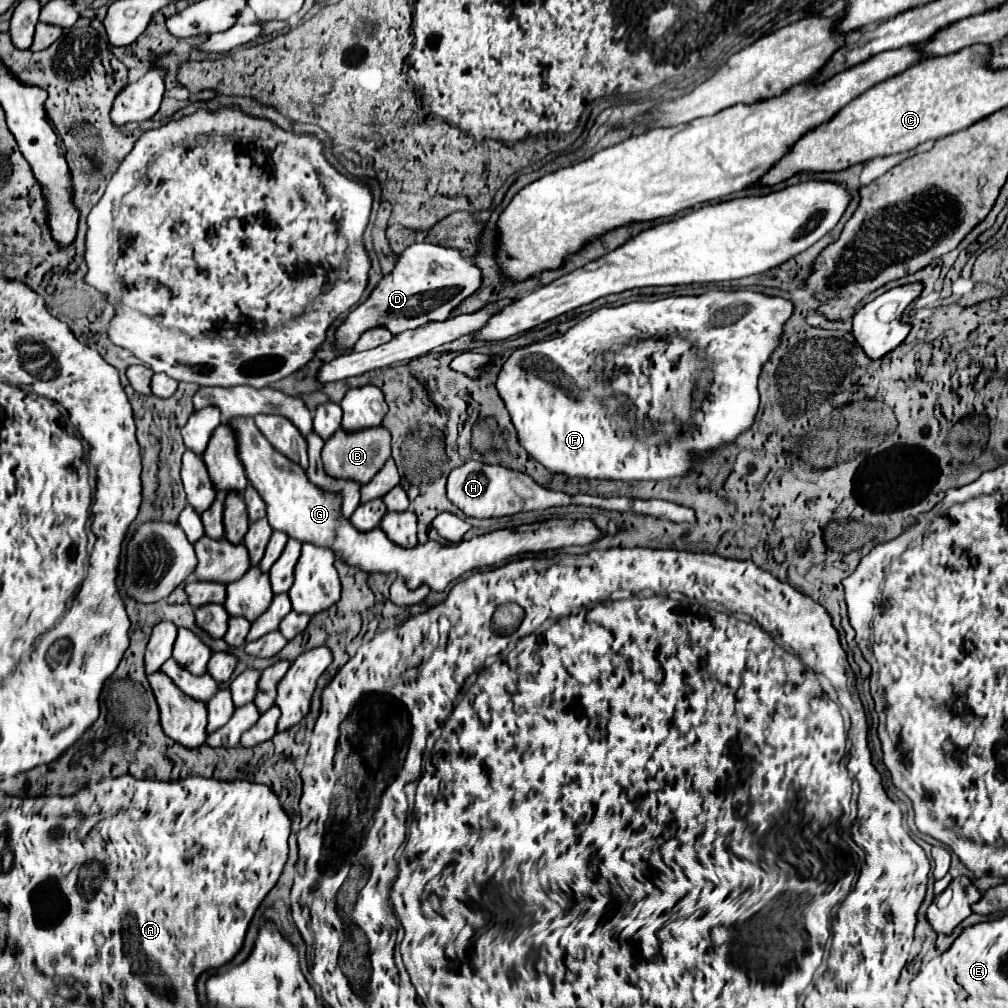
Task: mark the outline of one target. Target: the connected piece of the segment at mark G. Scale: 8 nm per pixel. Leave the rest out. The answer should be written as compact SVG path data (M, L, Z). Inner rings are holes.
M236 417L230 419L230 425L238 433L238 453L244 463L244 471L248 481L258 489L264 503L268 505L268 521L274 531L288 533L288 537L298 539L300 543L310 541L312 545L322 545L340 555L346 565L358 567L366 573L396 573L406 581L408 589L418 589L420 585L428 585L432 591L442 593L452 581L462 577L466 571L500 565L510 557L524 553L538 553L548 549L562 549L572 545L586 545L600 537L600 531L592 521L568 521L568 519L550 519L532 525L520 525L512 529L500 529L494 533L486 533L474 537L470 541L460 541L458 545L440 545L436 541L428 541L424 545L416 545L412 549L402 549L400 545L390 543L386 533L380 527L370 531L358 531L342 515L342 493L324 491L314 485L306 477L306 469L294 465L286 455L278 453L266 437L258 431L252 419Z

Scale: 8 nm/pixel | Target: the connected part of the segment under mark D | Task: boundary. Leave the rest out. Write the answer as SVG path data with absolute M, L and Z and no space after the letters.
M414 243L398 259L394 271L386 275L372 295L358 305L336 333L338 351L354 347L358 337L376 325L388 327L392 335L416 329L428 321L444 321L450 313L482 285L480 267L462 255L460 249L432 243Z

